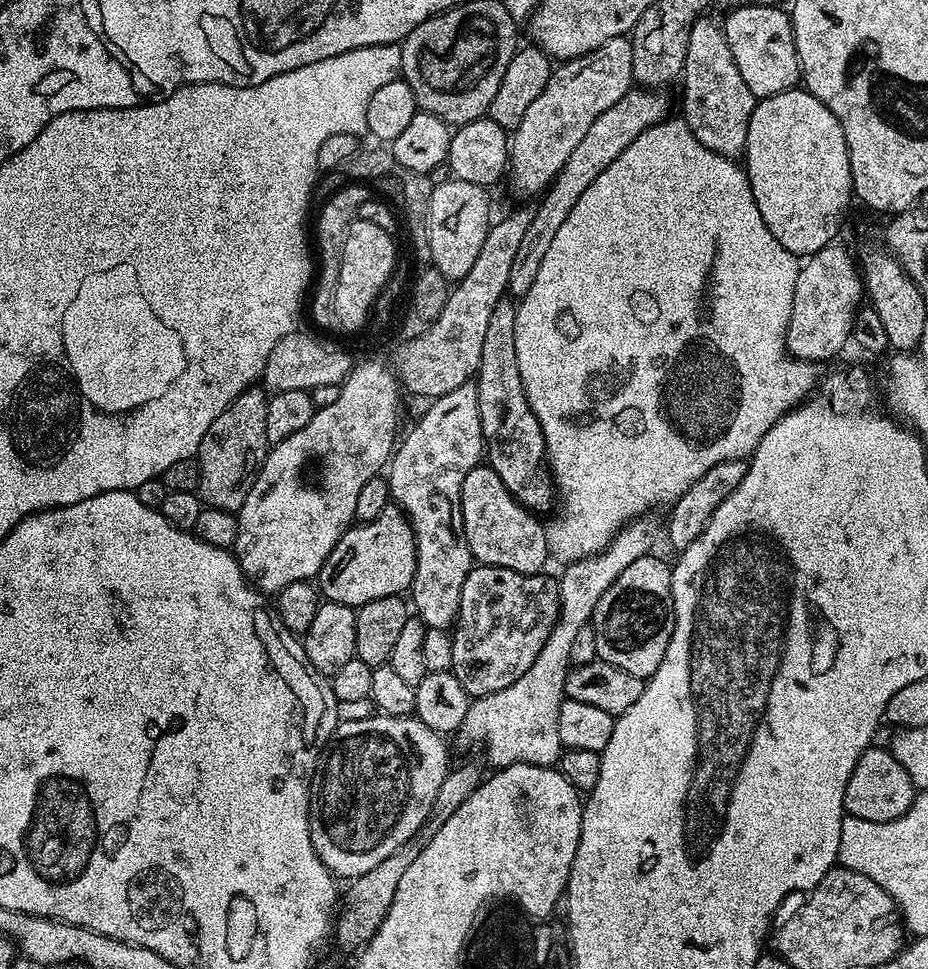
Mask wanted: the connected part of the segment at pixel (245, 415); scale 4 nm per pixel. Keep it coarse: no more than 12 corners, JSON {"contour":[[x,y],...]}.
{"contour":[[247,388],[206,430],[201,505],[239,513],[270,445],[269,393]]}

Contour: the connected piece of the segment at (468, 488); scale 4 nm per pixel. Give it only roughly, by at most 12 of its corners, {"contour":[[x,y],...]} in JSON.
{"contour":[[487,463],[462,478],[476,564],[531,576],[550,553],[541,517]]}

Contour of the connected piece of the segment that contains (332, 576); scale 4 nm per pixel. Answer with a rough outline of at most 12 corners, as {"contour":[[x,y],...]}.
{"contour":[[408,517],[350,526],[320,568],[325,601],[361,608],[407,593]]}

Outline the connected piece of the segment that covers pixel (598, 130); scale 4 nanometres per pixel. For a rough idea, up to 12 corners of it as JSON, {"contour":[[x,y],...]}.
{"contour":[[633,87],[602,110],[535,205],[508,292],[530,290],[586,186],[650,126],[660,90]]}

